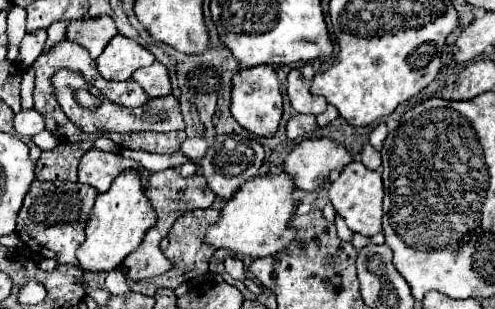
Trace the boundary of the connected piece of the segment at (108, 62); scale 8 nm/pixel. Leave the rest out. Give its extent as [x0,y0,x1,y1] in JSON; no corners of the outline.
[97,35,153,81]

